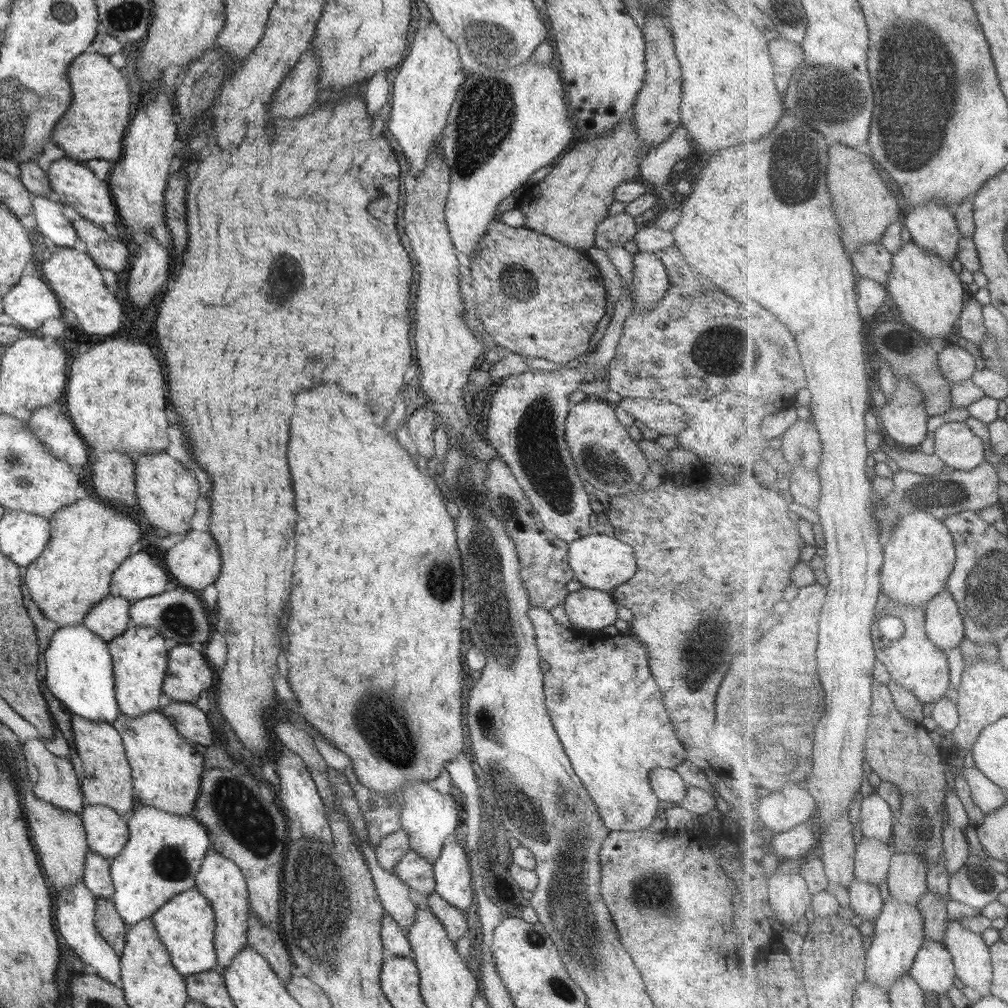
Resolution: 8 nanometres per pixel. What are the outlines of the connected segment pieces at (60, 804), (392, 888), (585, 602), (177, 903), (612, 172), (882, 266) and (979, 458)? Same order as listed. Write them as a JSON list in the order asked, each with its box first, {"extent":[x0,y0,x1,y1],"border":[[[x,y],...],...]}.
[{"extent":[23,738,84,814],"border":[[[32,738],[23,742],[23,754],[26,758],[26,771],[28,780],[32,782],[31,790],[38,799],[48,801],[48,803],[73,814],[77,814],[84,808],[80,780],[76,776],[74,766],[66,758],[54,756],[50,750],[45,748],[44,739]]]},{"extent":[360,842,418,930],"border":[[[370,842],[360,844],[360,851],[366,859],[366,865],[370,869],[376,892],[385,912],[392,915],[402,929],[407,930],[414,923],[418,910],[410,899],[410,887],[396,874],[388,872],[378,864],[374,850],[375,846]]]},{"extent":[563,587,619,631],"border":[[[584,587],[569,592],[563,605],[568,618],[580,631],[601,631],[618,618],[619,603],[609,593],[593,588]]]},{"extent":[150,887,218,977],"border":[[[196,887],[174,895],[150,917],[178,973],[187,977],[216,968],[218,960],[214,949],[214,928],[216,928],[214,909]]]},{"extent":[516,114,650,252],"border":[[[631,114],[612,131],[579,142],[560,158],[546,178],[526,187],[518,198],[516,209],[519,208],[526,216],[524,228],[550,236],[573,250],[590,252],[595,248],[598,224],[609,217],[616,186],[636,178],[639,173],[638,156],[640,152],[649,151],[650,145],[642,144],[642,139],[638,137]]]},{"extent":[854,243,894,286],"border":[[[883,243],[868,244],[859,248],[854,254],[854,262],[861,279],[872,278],[889,286],[893,272],[894,257]]]},{"extent":[936,421,987,470],"border":[[[967,421],[944,423],[936,431],[936,451],[958,470],[976,470],[987,461],[987,443]]]}]

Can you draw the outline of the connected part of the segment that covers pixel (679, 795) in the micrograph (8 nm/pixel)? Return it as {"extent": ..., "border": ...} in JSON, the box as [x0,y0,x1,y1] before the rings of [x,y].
{"extent":[648,768,687,804],"border":[[[652,768],[648,779],[652,791],[661,801],[677,804],[684,798],[687,784],[677,771],[669,768]]]}

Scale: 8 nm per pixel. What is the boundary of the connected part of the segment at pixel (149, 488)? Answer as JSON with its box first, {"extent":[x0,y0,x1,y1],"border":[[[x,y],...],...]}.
{"extent":[135,453,200,534],"border":[[[144,453],[135,461],[135,493],[137,504],[152,526],[173,534],[190,531],[192,516],[196,512],[196,502],[200,496],[200,486],[192,469],[166,453]]]}

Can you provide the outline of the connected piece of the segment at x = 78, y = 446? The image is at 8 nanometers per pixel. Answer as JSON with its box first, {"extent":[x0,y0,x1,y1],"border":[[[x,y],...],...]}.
{"extent":[27,403,88,466],"border":[[[61,403],[38,407],[27,422],[40,443],[44,444],[56,459],[70,466],[88,464],[88,445],[78,435]]]}

